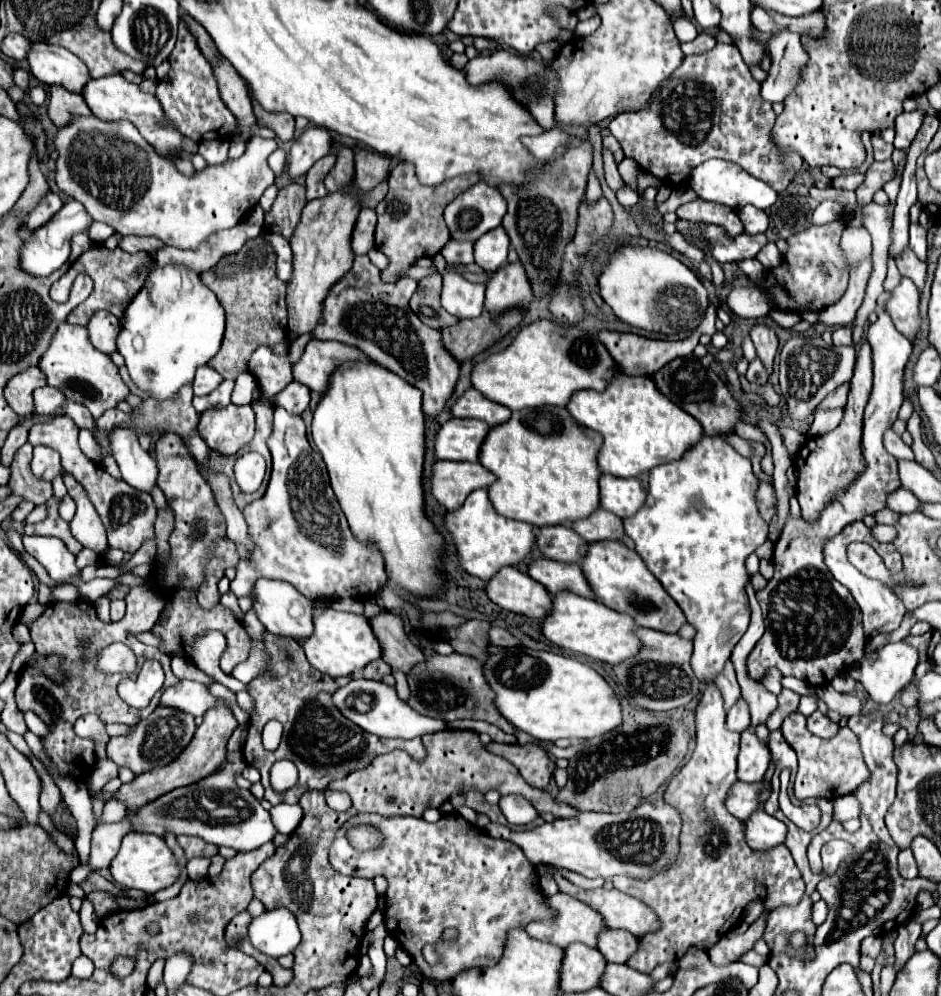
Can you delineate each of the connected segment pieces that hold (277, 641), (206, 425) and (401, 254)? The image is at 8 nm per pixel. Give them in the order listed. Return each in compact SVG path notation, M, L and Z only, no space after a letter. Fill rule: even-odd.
M264 632L264 648L270 654L270 664L268 664L268 672L262 672L258 678L254 678L248 684L248 694L254 700L254 710L250 712L250 722L248 722L248 738L244 742L244 758L248 760L248 764L256 766L262 774L262 784L266 788L264 798L276 806L276 804L296 804L298 798L306 792L306 790L326 790L328 784L332 780L340 780L346 778L350 772L368 766L370 760L374 760L378 754L386 754L392 750L406 750L410 756L414 758L422 758L424 756L424 746L420 738L412 738L412 740L384 740L384 738L376 738L364 730L360 730L360 726L356 726L354 722L350 722L348 718L342 716L342 712L334 706L332 702L332 694L336 692L338 684L334 678L328 678L324 674L320 674L318 670L312 670L312 666L308 666L308 660L304 656L304 650L300 648L298 642L294 642L292 638L284 638L284 636L276 636L272 632ZM282 648L286 648L288 652L292 652L294 662L288 662L284 658ZM274 718L278 722L282 722L284 726L284 736L280 746L276 748L276 752L266 752L262 748L260 742L260 734L264 724ZM276 760L292 760L298 768L298 784L294 788L290 788L286 794L278 794L270 788L268 782L268 770Z
M250 406L210 408L200 414L200 436L204 442L224 456L236 454L254 434L254 412Z
M400 162L388 178L390 190L386 198L376 206L378 224L376 224L376 248L386 254L390 260L388 266L382 270L384 282L396 282L400 278L402 270L408 270L414 266L416 260L428 256L436 256L444 244L450 240L450 230L442 218L442 212L448 202L452 202L460 192L464 192L468 186L476 184L480 180L478 174L468 176L456 176L452 180L446 180L444 184L436 186L424 186L416 178L416 166L410 162Z

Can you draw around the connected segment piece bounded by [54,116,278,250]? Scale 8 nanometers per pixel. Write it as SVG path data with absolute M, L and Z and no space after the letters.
M72 116L72 122L58 128L54 136L56 158L56 184L70 198L84 204L86 212L100 222L114 226L122 236L156 236L164 244L196 250L218 230L234 228L260 200L262 192L274 184L274 172L270 170L266 158L278 148L276 140L254 136L246 144L246 152L236 160L226 160L224 164L206 166L204 170L186 176L178 172L174 162L160 156L130 122L104 122L96 116Z

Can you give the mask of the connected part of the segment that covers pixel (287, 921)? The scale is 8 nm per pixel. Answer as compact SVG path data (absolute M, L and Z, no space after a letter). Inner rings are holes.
M274 908L252 918L248 938L256 950L264 952L266 956L280 958L296 950L300 944L300 930L292 912L286 908Z

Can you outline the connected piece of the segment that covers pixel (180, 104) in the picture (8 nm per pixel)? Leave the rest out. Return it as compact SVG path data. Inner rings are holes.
M182 22L178 30L178 42L168 62L170 62L168 80L160 82L156 90L156 98L162 104L166 120L172 126L176 126L178 132L182 132L184 136L196 142L210 140L210 138L228 138L228 134L232 134L236 126L236 118L220 98L218 82L214 78L210 62L202 56L200 48L196 46L196 38L188 32L188 28Z

